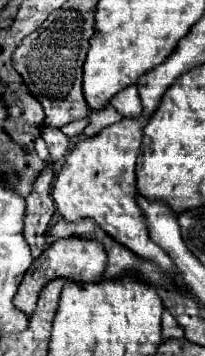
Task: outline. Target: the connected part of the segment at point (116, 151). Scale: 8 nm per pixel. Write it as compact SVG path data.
M121 118L119 122L103 128L99 134L75 142L63 158L63 166L53 182L51 196L65 220L77 220L85 216L93 218L109 236L133 250L137 256L157 262L175 278L175 282L183 290L187 290L183 280L177 276L177 270L169 256L155 242L151 242L149 232L141 222L141 208L133 198L137 192L135 160L139 156L143 136L141 126L141 118Z

